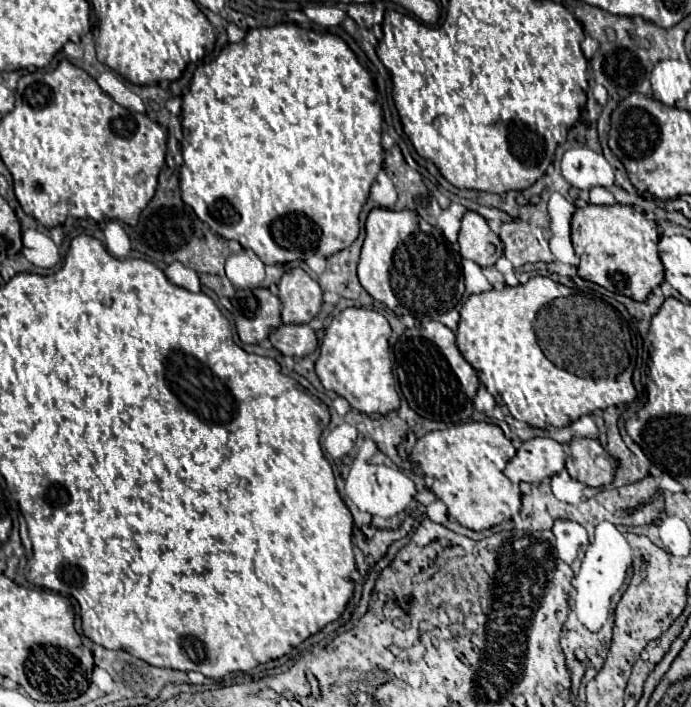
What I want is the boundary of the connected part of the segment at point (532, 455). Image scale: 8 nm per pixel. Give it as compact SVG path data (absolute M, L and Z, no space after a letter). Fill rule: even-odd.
M531 438L507 462L505 476L511 482L541 482L565 468L563 446L551 438Z

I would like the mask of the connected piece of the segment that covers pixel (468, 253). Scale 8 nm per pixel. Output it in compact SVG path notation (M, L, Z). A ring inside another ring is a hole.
M469 210L461 220L459 252L463 258L473 260L485 268L493 266L503 256L503 244L499 236L487 226L485 218Z

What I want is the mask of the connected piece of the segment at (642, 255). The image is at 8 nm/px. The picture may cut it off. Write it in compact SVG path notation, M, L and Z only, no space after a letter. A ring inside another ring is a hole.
M587 204L585 208L577 208L571 220L571 242L581 258L577 268L579 276L615 294L645 300L649 292L663 282L663 264L657 252L657 224L633 206Z

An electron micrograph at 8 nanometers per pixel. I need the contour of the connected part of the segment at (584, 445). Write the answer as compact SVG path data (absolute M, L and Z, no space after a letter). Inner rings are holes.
M575 438L571 440L569 448L571 448L571 458L575 462L575 468L577 468L579 482L593 488L601 488L613 482L617 466L597 440Z

